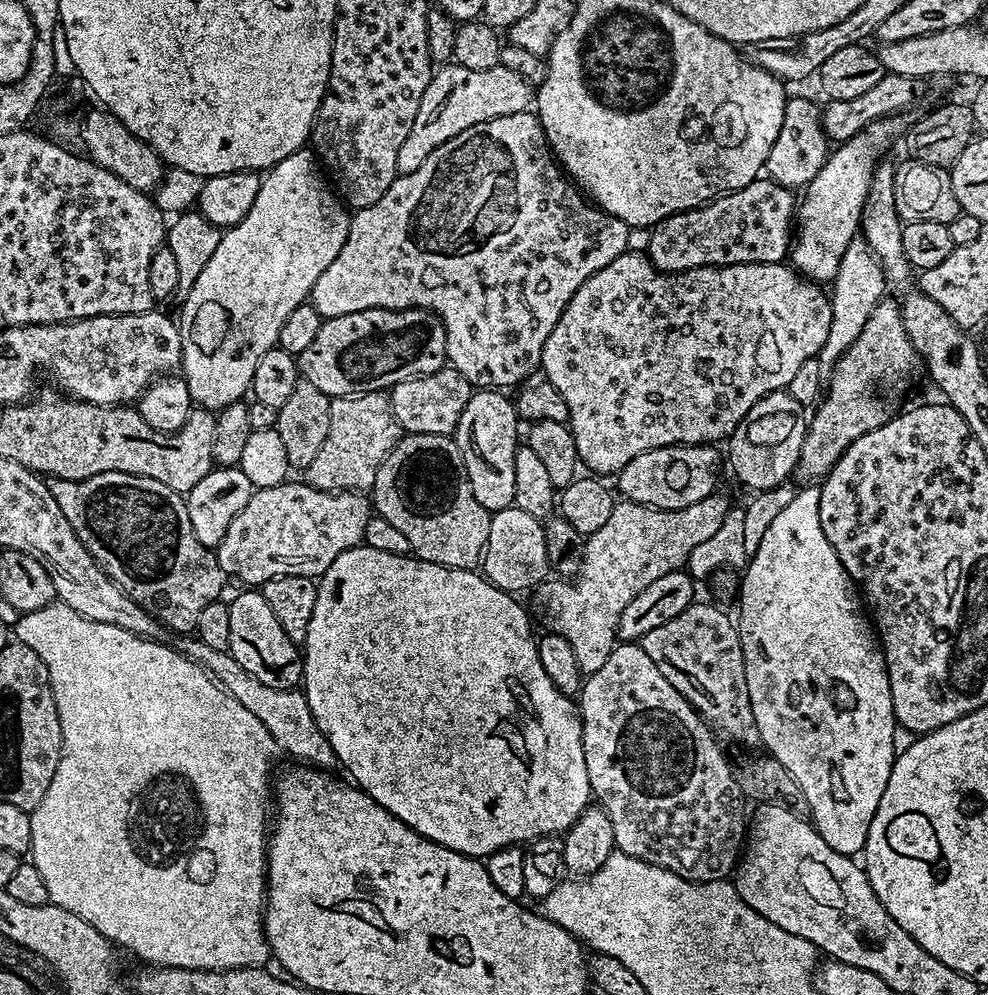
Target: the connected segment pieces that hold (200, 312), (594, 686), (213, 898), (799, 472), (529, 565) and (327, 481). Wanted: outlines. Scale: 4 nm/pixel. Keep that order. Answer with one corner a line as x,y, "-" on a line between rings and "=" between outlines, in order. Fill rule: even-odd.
311,147
299,148
290,158
282,158
282,162
267,169
260,181
258,198
254,198
254,206
250,206
250,214
221,235
218,250
214,250
210,262
202,266
198,282
194,282
190,294
182,300
184,309
178,315
182,338
180,368
192,399
199,407
219,410
239,404
245,399
244,395
249,395
258,358
262,358
266,350
277,347
282,322
311,297
318,274
338,258
338,250
342,250
342,242
346,242
349,219
349,209
322,175
318,157
=
617,643
610,658
606,658
605,664
590,673
587,679
581,683
578,693
578,707
582,722
584,753
586,754
586,774
590,778
595,803
604,808
610,821
613,822
615,847
634,858
640,858
652,865
670,869
672,873
691,880
692,883
727,879
731,875
729,874
731,870
733,873
737,865
746,838
748,809
746,810
745,794
738,786
733,765
730,760
728,764
723,750
716,745
715,738
717,739
717,737
714,735
713,729
700,717
700,713
688,703
688,699
682,694
678,694
678,690
674,690
674,686
670,686
670,682
666,682
666,677
662,675
662,670
658,670
658,666
654,666
650,654
646,654
646,650
642,650
639,643
=
53,602
44,609
23,613
14,627
14,636
19,643
30,646
30,650
34,650
34,654
38,654
38,658
42,658
42,662
46,662
46,670
50,674
50,686
62,726
62,750
60,751
58,770
50,782
50,790
46,790
42,802
38,802
38,806
33,808
30,813
32,817
30,862
38,870
38,874
42,874
42,882
46,882
49,901
58,905
62,910
70,910
70,914
78,914
78,918
90,922
90,926
94,926
94,930
101,932
103,936
112,941
113,945
119,946
121,949
129,948
138,959
144,960
140,962
148,966
224,972
227,968
259,968
267,965
270,960
270,953
268,940
264,936
264,905
266,903
266,869
268,867
268,837
270,835
270,780
268,784
268,771
272,768
272,755
277,755
278,752
270,730
266,730
266,726
262,726
262,722
258,722
258,718
254,718
254,714
250,714
250,710
246,710
246,706
242,706
242,702
238,702
238,698
231,696
199,664
195,664
187,656
176,651
175,647
168,645
167,648
164,644
156,644
160,642
146,636
136,636
130,630
122,630
113,624
82,618
82,614
78,614
63,602
=
885,298
878,306
874,306
862,334
858,334
858,338
830,370
832,378
827,379
826,387
815,405
816,413
813,416
811,413
808,432
804,436
800,457
796,463
794,476
795,479
801,480
799,482
801,485
812,486
823,481
838,462
838,458
842,458
844,451
855,440
862,438
862,434
870,434
870,430
878,430
878,426
892,419
897,411
896,403
899,402
900,396
906,395
908,387
912,384
912,375
919,369
921,371
922,357
908,337
906,326
902,322
899,303
891,299
=
515,506
493,512
490,538
486,538
484,547
482,575
503,592
520,594
523,588
535,589
546,576
543,523
537,517
526,514
526,510
=
387,391
331,397
330,430
326,430
326,442
322,442
322,450
318,450
310,466
303,469
303,483
327,492
360,492
371,489
374,478
378,474
378,466
382,466
386,454
390,454
390,450
399,442
401,435
402,429
392,413
392,401

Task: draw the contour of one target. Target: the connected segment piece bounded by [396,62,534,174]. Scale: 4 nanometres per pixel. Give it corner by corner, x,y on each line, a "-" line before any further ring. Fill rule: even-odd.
455,62
437,67
430,86
426,86
426,94
422,94
422,106
418,106
414,126
410,126
406,142
398,149
397,173
418,170
442,142
450,142
450,138
462,134
462,130
470,126
478,126
478,122
529,111
533,100
533,85
528,84
522,74
514,74
514,70
506,70
506,66
499,63
490,70
466,70
466,66

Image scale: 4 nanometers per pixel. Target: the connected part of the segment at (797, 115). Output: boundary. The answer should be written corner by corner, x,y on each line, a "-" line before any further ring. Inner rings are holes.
793,95
786,102
786,110
782,114
782,130
778,130
774,146
770,146
767,179
793,190
803,189
812,181
816,171
828,161
829,151
830,141
824,133
821,105
816,105
808,96

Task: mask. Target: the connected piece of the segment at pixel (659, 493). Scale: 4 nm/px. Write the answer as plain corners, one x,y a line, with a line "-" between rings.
672,444
669,448
655,448
646,450
646,454
638,454
618,474
620,480
621,497
645,504
651,508
662,510
678,510
682,506
694,506
694,502
702,502
702,498
713,495
717,491
716,475
720,472
722,452
712,444

